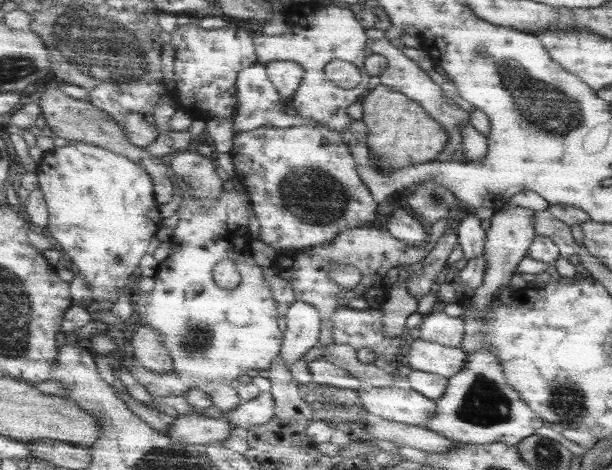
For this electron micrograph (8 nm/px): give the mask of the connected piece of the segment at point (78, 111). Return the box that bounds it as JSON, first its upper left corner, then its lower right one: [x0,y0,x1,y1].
[42,88,178,204]

